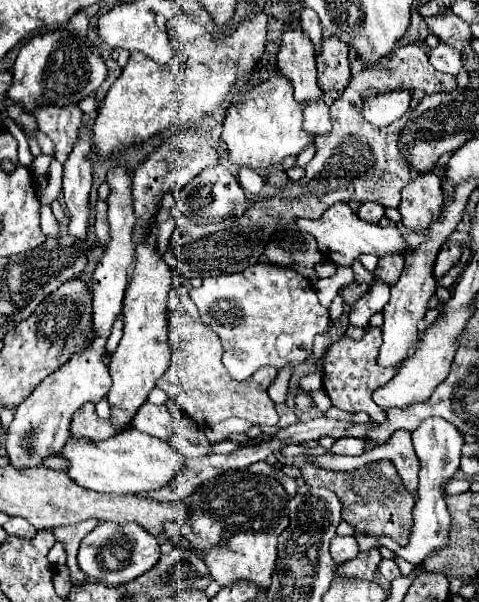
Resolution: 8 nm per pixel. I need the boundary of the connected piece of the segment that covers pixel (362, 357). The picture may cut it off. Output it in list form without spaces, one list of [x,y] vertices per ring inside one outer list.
[[[367,327],[361,341],[353,341],[347,335],[335,341],[329,353],[325,355],[325,365],[323,365],[323,387],[331,397],[331,403],[337,409],[343,409],[347,413],[365,411],[371,417],[371,421],[377,421],[377,423],[385,421],[385,413],[373,403],[371,395],[375,389],[383,387],[395,375],[395,369],[385,369],[377,365],[379,347],[381,347],[381,329]]]

